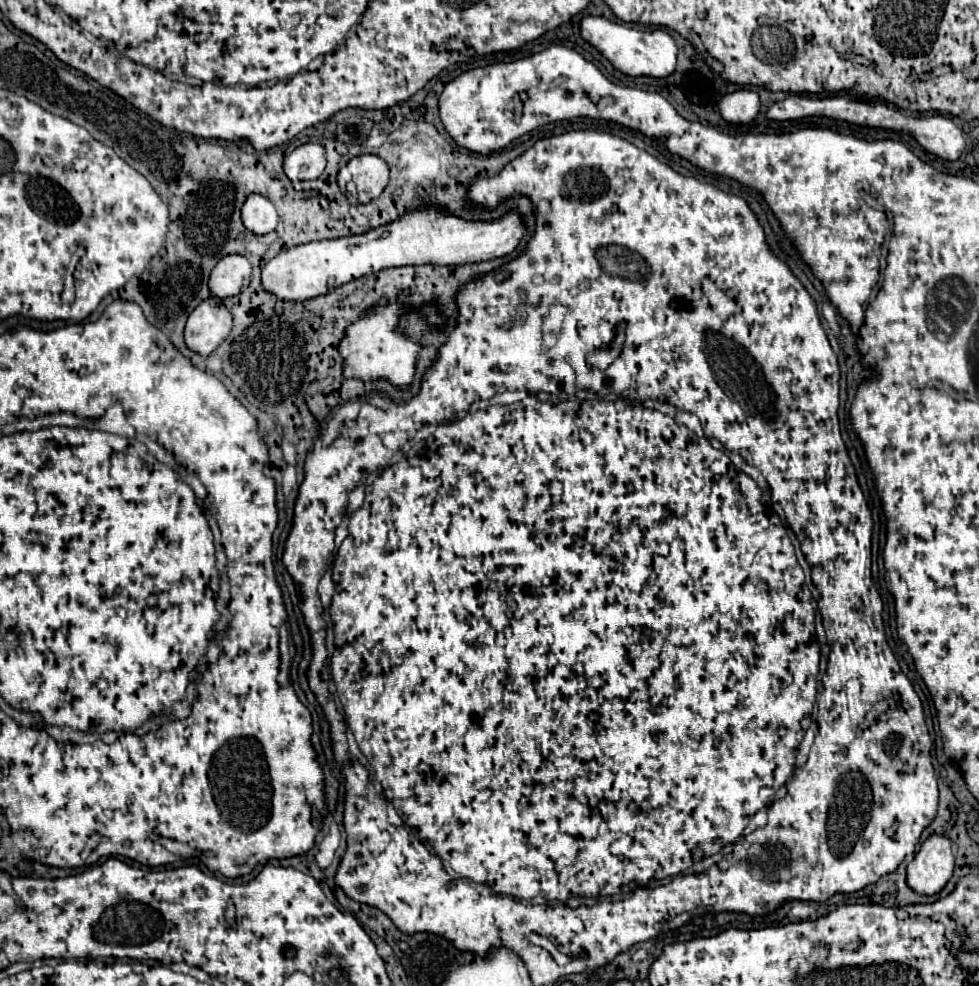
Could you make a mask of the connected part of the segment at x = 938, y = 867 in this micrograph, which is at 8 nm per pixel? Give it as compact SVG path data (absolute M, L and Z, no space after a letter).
M930 835L908 865L908 885L920 895L934 895L948 883L952 871L952 841L944 835Z

